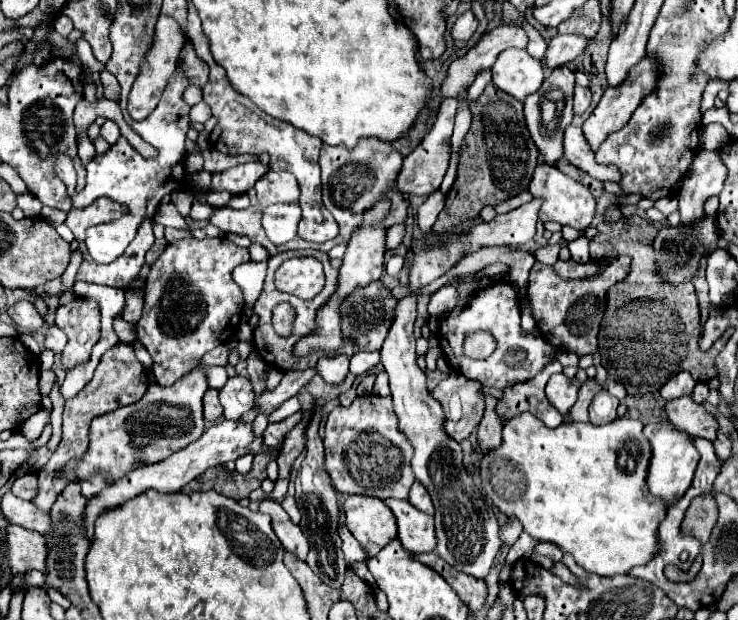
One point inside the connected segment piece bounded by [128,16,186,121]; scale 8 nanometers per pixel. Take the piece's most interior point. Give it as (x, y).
(146, 92)

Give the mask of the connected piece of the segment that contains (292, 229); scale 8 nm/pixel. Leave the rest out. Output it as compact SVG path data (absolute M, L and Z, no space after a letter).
M274 204L263 211L262 226L266 236L274 244L286 244L296 238L296 228L300 222L298 204Z

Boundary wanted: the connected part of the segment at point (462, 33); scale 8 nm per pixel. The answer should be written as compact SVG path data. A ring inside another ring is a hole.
M466 10L464 14L458 16L454 28L452 28L452 38L454 40L470 40L470 36L476 32L478 20L472 10Z

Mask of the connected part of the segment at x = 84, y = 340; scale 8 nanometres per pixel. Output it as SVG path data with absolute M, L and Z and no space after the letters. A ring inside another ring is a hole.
M76 296L70 304L64 304L56 310L56 326L68 334L68 344L62 354L62 370L68 372L84 362L88 362L92 346L100 340L100 306L92 298Z

